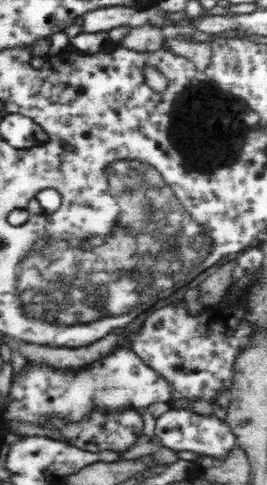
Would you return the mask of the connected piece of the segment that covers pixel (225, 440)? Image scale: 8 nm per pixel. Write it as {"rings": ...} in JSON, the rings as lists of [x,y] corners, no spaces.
{"rings":[[[170,408],[157,419],[154,431],[155,438],[162,446],[175,451],[191,451],[199,455],[227,458],[229,452],[235,448],[236,436],[225,421],[212,415],[200,415],[190,409]]]}

